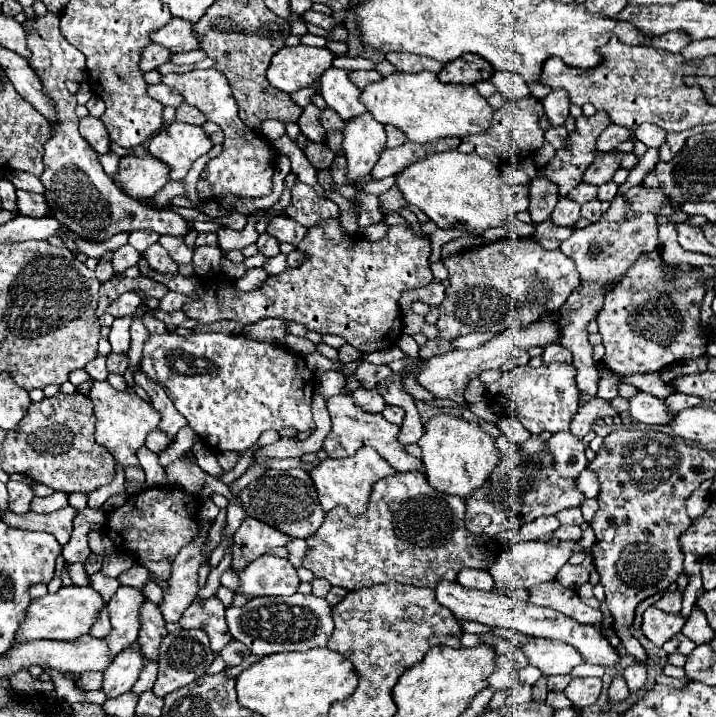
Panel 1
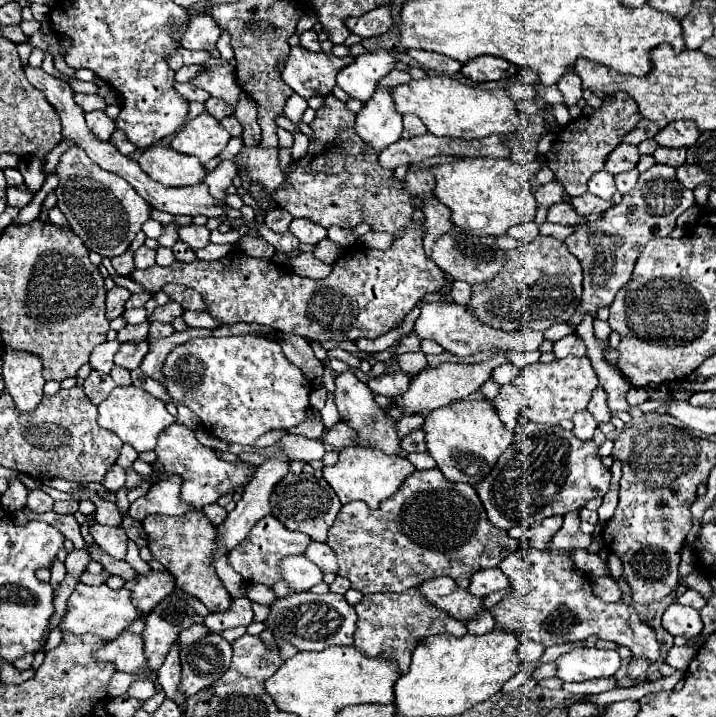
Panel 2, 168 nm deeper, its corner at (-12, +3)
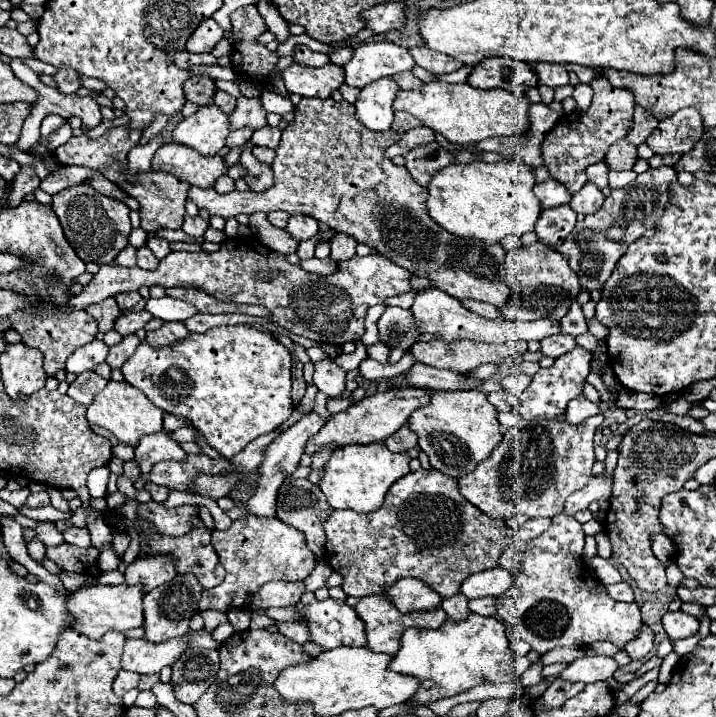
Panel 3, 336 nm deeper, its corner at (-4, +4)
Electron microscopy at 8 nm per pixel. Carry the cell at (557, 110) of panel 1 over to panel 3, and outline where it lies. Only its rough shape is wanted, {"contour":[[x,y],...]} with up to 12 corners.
{"contour":[[538,62],[534,72],[540,86],[568,84],[568,72],[560,64]]}

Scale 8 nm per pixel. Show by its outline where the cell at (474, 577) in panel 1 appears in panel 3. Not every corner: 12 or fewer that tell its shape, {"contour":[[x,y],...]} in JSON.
{"contour":[[504,568],[472,574],[460,592],[472,600],[500,596],[514,578]]}

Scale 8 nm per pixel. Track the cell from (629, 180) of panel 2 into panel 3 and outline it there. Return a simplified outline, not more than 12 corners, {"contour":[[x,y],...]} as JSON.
{"contour":[[610,170],[610,188],[624,188],[636,180],[634,170]]}

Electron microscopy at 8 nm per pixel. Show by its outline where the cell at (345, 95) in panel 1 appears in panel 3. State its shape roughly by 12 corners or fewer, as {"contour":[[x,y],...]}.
{"contour":[[392,42],[354,48],[344,66],[346,84],[370,82],[406,72],[414,58]]}

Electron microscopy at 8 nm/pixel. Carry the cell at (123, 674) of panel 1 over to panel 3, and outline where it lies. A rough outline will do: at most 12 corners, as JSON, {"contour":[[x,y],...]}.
{"contour":[[192,574],[144,596],[144,640],[188,632],[202,586]]}

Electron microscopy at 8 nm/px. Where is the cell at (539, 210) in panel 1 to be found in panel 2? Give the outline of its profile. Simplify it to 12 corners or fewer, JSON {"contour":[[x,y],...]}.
{"contour":[[568,205],[548,209],[548,223],[580,225],[582,217]]}

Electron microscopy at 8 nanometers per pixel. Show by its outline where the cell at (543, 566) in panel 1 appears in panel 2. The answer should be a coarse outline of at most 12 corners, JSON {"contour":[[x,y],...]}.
{"contour":[[580,511],[564,515],[550,553],[568,557],[570,549],[590,547],[592,535],[580,531]]}

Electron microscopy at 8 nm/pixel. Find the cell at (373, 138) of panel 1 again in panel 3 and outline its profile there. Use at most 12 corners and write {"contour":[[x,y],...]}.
{"contour":[[390,78],[370,82],[356,100],[356,118],[374,132],[390,130]]}

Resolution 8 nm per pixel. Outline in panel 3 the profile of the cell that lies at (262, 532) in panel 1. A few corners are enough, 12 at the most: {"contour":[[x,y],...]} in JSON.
{"contour":[[278,518],[212,532],[226,568],[200,610],[242,608],[270,580],[306,578],[316,556]]}

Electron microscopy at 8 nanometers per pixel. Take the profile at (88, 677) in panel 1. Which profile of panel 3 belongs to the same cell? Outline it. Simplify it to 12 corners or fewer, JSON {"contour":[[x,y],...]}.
{"contour":[[120,670],[114,680],[114,694],[122,696],[138,686],[136,672]]}

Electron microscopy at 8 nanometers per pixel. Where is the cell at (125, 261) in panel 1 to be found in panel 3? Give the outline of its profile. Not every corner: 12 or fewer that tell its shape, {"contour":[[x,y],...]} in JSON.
{"contour":[[148,246],[138,248],[140,268],[154,270],[158,262]]}

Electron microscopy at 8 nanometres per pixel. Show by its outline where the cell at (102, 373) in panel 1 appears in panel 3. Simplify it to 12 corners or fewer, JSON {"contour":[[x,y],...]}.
{"contour":[[102,340],[80,346],[66,370],[80,374],[106,360],[108,346]]}

